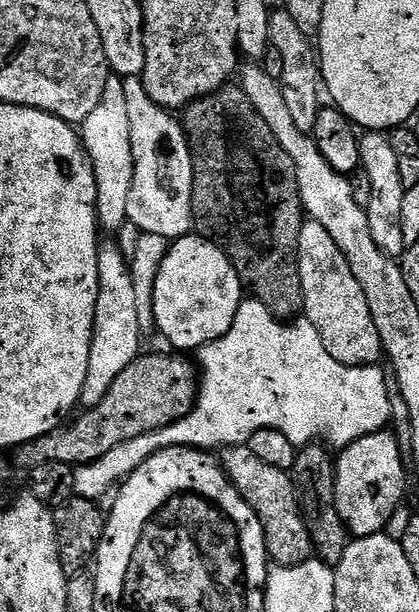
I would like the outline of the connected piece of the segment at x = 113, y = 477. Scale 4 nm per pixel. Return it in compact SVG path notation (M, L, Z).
M249 297L243 298L240 309L236 313L236 321L232 321L232 329L228 329L228 333L224 333L224 337L220 337L216 341L201 347L196 355L196 363L200 368L200 382L198 384L198 401L194 404L191 411L183 419L168 425L164 429L156 429L152 433L144 433L144 437L132 437L132 441L124 441L124 445L116 445L111 451L104 453L104 457L100 457L91 463L84 463L81 467L75 467L74 493L77 498L101 501L104 493L108 493L108 489L118 487L133 471L140 469L140 465L144 465L148 461L148 457L152 457L169 447L196 447L199 451L210 453L215 450L213 447L225 449L249 444L252 433L256 433L256 429L280 429L280 433L284 433L284 437L288 437L288 441L292 441L292 445L296 448L307 447L309 443L315 441L325 441L331 448L341 449L351 447L357 439L366 439L372 433L387 430L388 424L391 422L390 396L392 394L392 387L391 384L390 387L386 384L386 377L388 381L388 375L387 372L385 375L381 371L383 369L381 366L345 367L343 363L336 361L336 357L332 357L332 353L328 353L328 349L324 349L324 341L320 341L320 333L316 333L314 326L304 317L295 318L293 321L283 321L276 318L260 301Z

